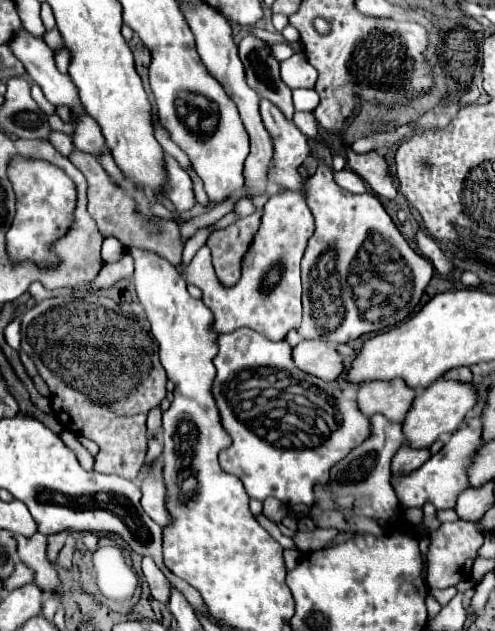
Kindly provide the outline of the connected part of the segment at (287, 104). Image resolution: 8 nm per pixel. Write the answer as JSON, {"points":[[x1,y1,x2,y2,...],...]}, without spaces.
{"points":[[242,38,238,44,238,56,244,64,246,82,260,98,270,100,286,114,286,118,292,118,292,90,280,78,280,64,276,58,268,58,266,50,264,54,256,54,256,46,258,44,250,44,250,38]]}

